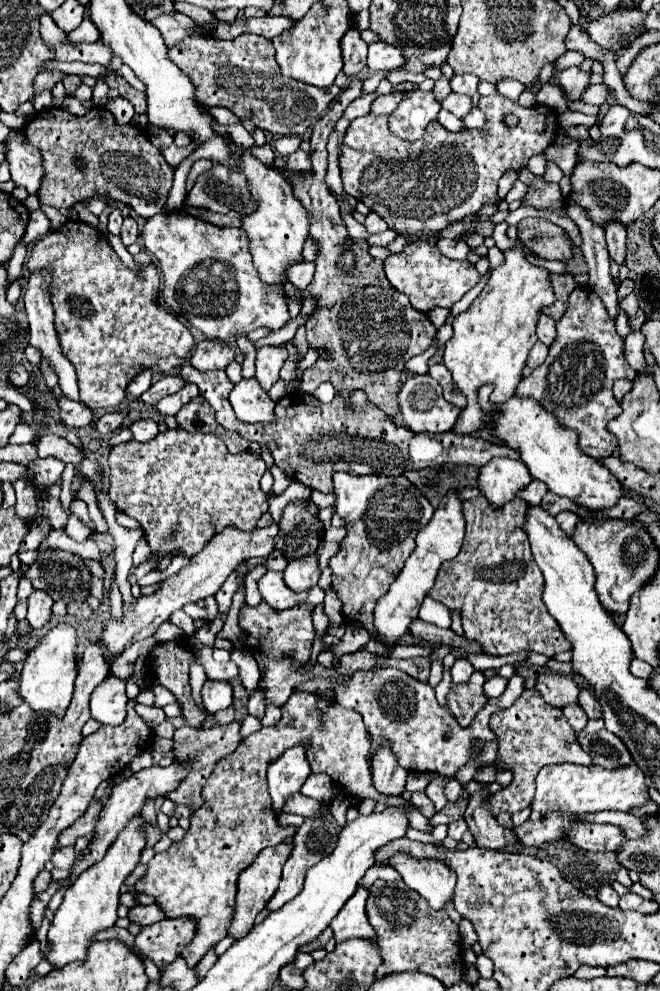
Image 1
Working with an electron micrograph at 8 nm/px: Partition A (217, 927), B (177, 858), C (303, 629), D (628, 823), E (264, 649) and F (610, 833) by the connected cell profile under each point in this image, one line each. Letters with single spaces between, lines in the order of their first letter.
A B
C E
D
F

